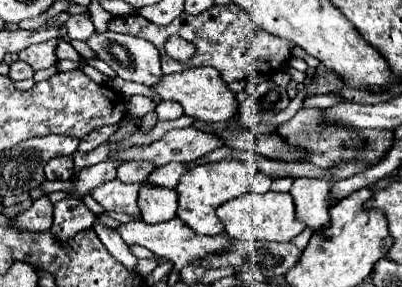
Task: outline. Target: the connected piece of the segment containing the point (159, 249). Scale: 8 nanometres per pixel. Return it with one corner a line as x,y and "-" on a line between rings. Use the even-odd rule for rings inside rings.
173,218
169,222
161,222
161,224
153,224
153,226
147,226
145,222
141,220
135,220
135,222
129,222
129,224
121,224
119,226
119,234
123,236
123,240
127,244
139,244
139,246
145,246
149,248
153,254
157,256
163,256
167,260
173,262
173,271
181,271
183,266
187,266
191,260
201,260
201,256
209,256
209,254
219,254
219,252
225,252
233,238
227,236
227,234
219,234
219,236
203,236
203,234
197,234
193,232
189,226
185,226
179,218

